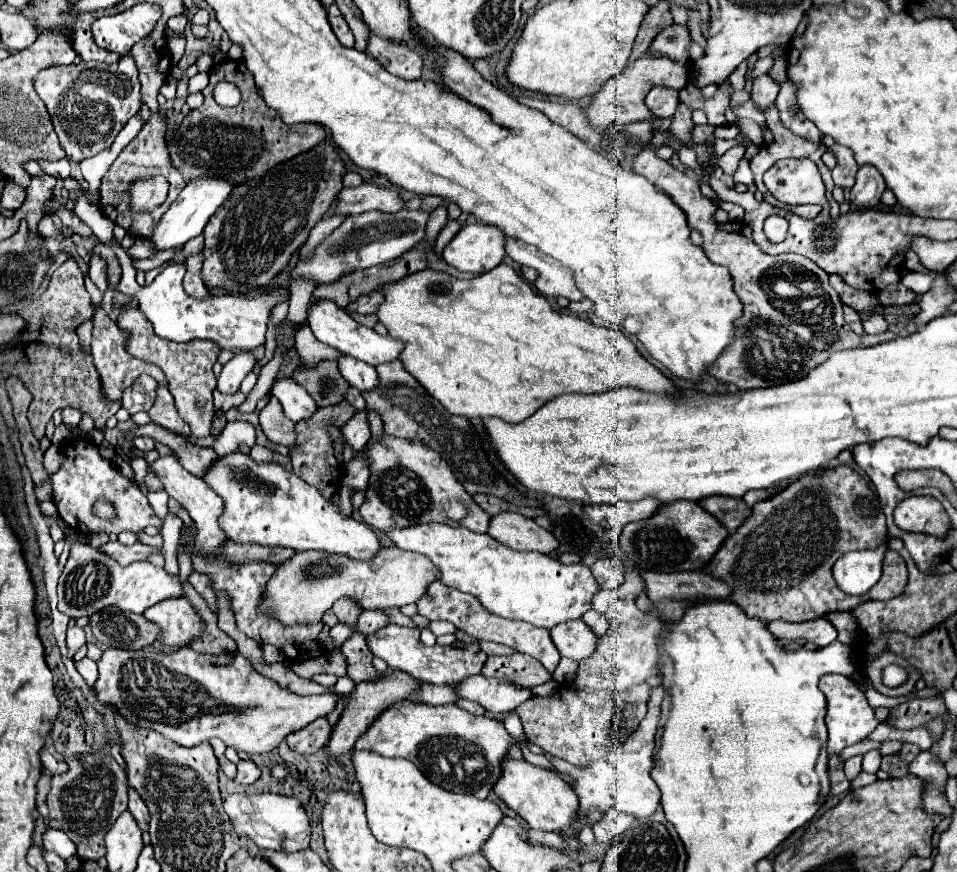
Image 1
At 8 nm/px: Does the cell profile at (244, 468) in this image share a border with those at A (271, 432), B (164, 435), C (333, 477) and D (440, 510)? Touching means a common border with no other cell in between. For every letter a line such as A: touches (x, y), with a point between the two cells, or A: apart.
A: apart
B: touches (208, 466)
C: touches (311, 485)
D: touches (368, 525)

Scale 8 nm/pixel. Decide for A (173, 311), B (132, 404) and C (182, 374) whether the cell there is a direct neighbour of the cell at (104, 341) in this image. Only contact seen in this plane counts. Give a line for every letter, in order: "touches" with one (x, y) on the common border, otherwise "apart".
A: apart
B: touches (136, 380)
C: touches (137, 357)

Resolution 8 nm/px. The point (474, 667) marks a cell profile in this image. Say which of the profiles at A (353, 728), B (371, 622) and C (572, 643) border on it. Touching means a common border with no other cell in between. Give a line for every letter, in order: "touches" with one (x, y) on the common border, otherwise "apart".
A: touches (408, 673)
B: touches (377, 629)
C: apart

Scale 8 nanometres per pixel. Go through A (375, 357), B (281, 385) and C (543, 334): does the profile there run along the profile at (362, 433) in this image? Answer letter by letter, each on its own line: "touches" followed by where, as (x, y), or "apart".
A: apart
B: apart
C: apart

